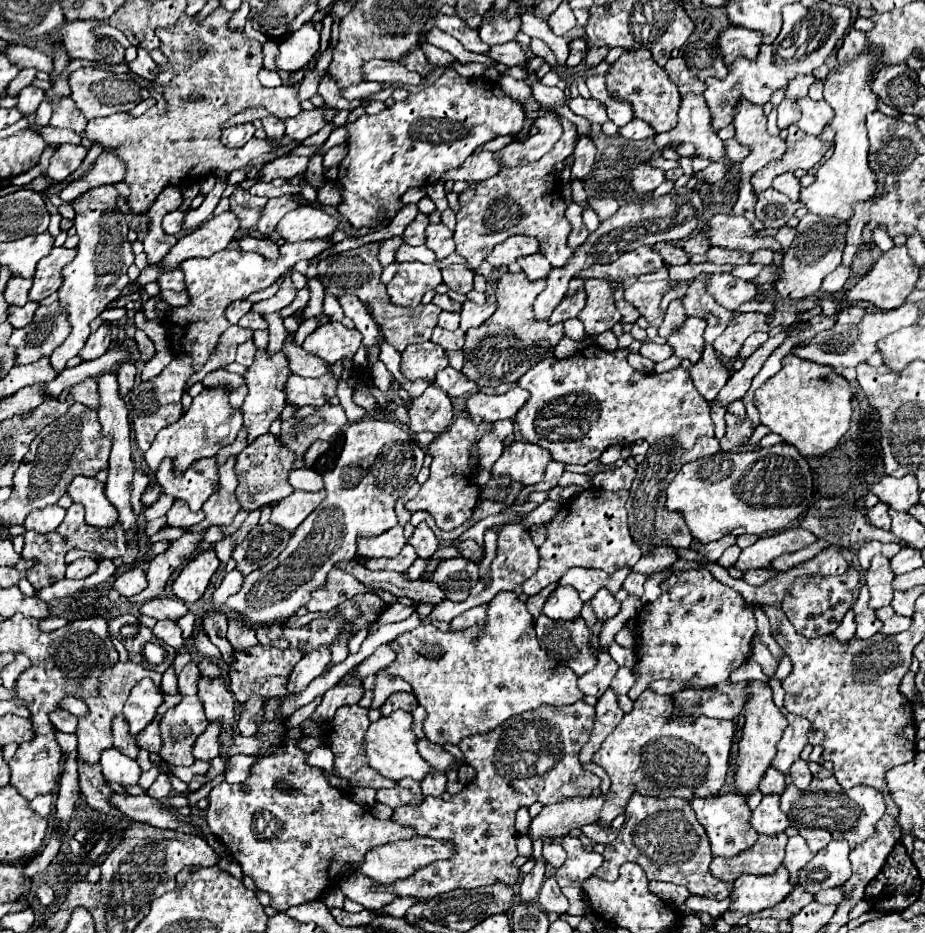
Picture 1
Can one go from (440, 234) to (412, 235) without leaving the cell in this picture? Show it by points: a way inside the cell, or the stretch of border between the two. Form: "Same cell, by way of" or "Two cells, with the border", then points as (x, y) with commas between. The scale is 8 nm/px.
Two cells, with the border (425, 245), (427, 237), (426, 229), (429, 227), (430, 224)

